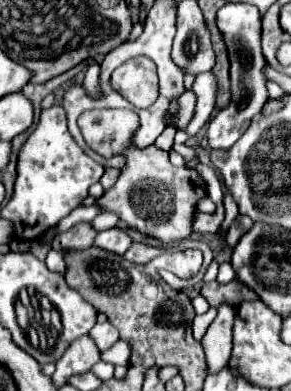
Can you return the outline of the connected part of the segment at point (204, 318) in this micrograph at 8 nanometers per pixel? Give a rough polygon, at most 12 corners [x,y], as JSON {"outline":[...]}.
{"outline":[[209,308],[205,314],[195,316],[193,336],[201,340],[215,320],[217,310]]}

